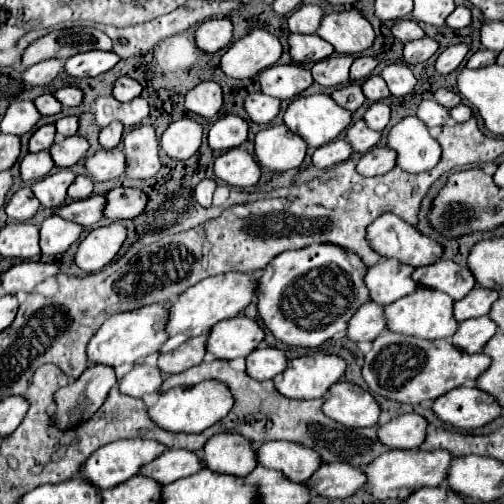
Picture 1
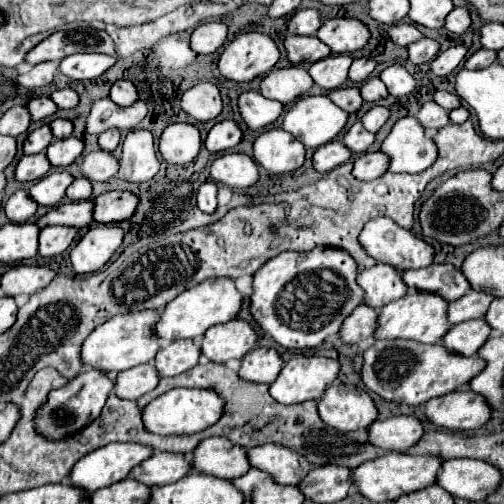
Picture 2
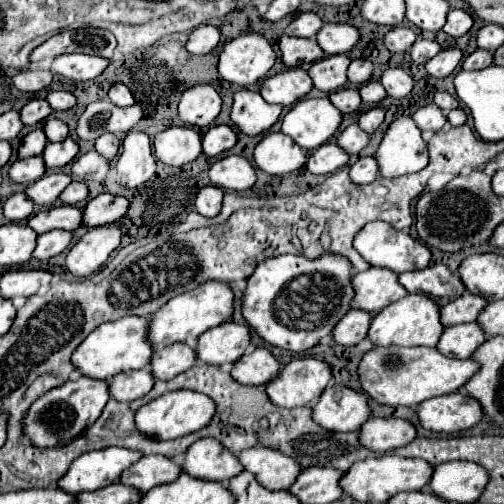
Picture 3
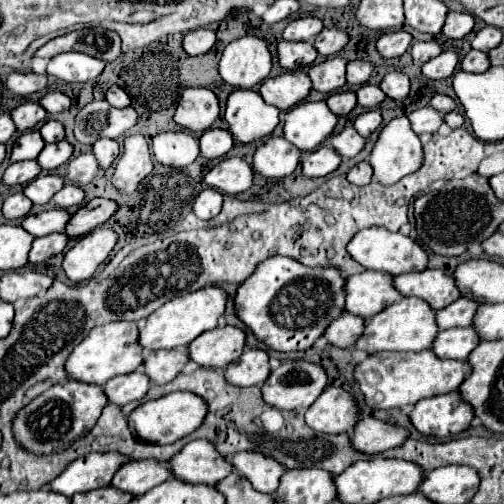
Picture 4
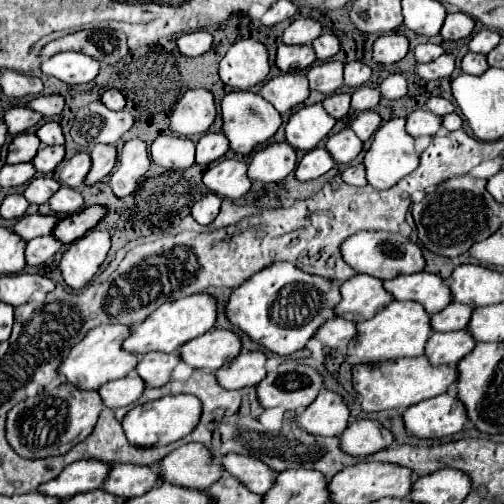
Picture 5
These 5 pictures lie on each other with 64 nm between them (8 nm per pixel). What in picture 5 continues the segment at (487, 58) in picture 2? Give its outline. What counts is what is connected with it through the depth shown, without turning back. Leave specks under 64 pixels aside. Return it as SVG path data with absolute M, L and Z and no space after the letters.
M468 52L464 58L462 58L462 72L466 74L474 74L474 76L480 76L484 70L488 70L488 62L486 62L486 56L482 54L474 54L474 52Z

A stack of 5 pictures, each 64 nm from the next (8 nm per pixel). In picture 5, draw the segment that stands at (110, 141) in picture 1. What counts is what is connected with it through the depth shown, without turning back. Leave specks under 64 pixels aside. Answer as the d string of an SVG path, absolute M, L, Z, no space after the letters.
M96 144L90 148L90 158L92 158L92 168L84 180L86 186L104 180L112 172L116 164L116 148L110 144Z

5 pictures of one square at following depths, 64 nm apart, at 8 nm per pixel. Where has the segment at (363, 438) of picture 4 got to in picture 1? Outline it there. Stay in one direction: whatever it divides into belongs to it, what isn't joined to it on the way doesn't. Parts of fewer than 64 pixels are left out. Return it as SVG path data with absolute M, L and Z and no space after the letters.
M402 414L398 418L392 418L386 424L380 424L376 434L378 434L378 440L388 448L412 450L424 442L426 426L428 422L422 416Z

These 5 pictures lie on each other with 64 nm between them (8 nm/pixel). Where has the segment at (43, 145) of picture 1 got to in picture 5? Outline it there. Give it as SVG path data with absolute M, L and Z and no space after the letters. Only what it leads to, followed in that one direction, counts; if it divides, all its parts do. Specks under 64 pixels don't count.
M18 134L8 146L6 164L32 162L38 148L40 148L40 140L36 140L36 134Z

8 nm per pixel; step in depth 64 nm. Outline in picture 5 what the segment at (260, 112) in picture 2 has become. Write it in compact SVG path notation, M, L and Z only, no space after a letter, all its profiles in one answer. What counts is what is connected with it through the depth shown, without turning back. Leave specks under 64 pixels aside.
M234 90L226 94L220 102L222 108L222 134L228 138L228 146L232 152L240 156L248 156L258 144L268 142L282 124L282 116L268 104L260 94L248 90Z

